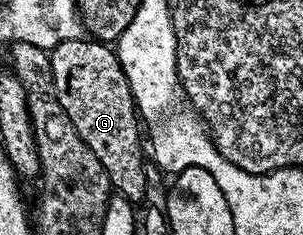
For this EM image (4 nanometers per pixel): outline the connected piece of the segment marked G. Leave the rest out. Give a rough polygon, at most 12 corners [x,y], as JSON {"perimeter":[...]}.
{"perimeter":[[51,49],[56,100],[115,195],[148,194],[142,124],[119,56]]}

